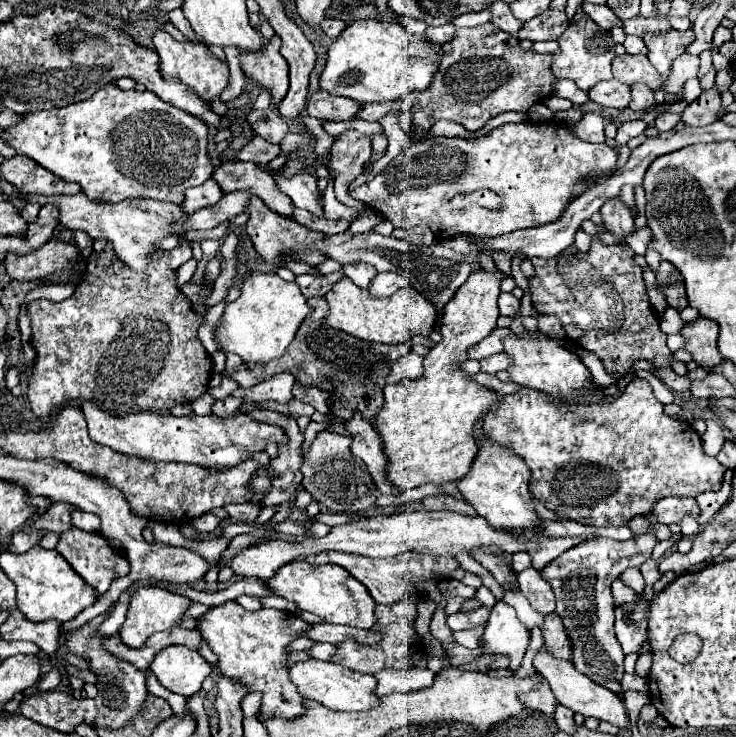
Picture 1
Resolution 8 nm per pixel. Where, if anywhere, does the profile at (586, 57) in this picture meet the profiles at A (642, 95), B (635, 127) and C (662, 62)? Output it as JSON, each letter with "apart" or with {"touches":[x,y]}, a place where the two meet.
{"A":"apart","B":"apart","C":"apart"}

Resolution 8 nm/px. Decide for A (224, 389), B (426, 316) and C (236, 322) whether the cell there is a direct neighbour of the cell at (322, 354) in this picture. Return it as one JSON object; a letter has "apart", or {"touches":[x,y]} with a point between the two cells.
{"A":{"touches":[232,378]},"B":{"touches":[343,330]},"C":{"touches":[290,343]}}

